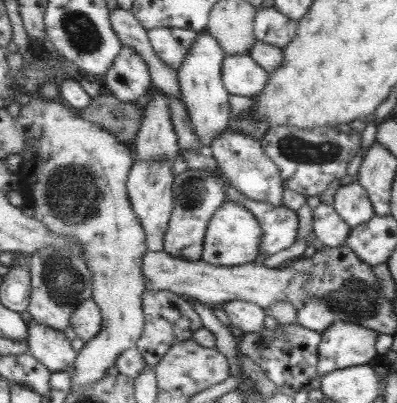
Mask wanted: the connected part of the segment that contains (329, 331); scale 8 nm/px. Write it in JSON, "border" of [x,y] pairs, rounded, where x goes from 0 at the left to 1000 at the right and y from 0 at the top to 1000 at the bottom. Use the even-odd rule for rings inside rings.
{"border":[[[846,794],[821,814],[809,831],[814,844],[804,854],[804,901],[798,908],[798,931],[804,940],[839,923],[839,918],[889,911],[899,906],[937,903],[940,891],[952,883],[945,868],[945,854],[955,851],[955,829],[889,797]]]}

